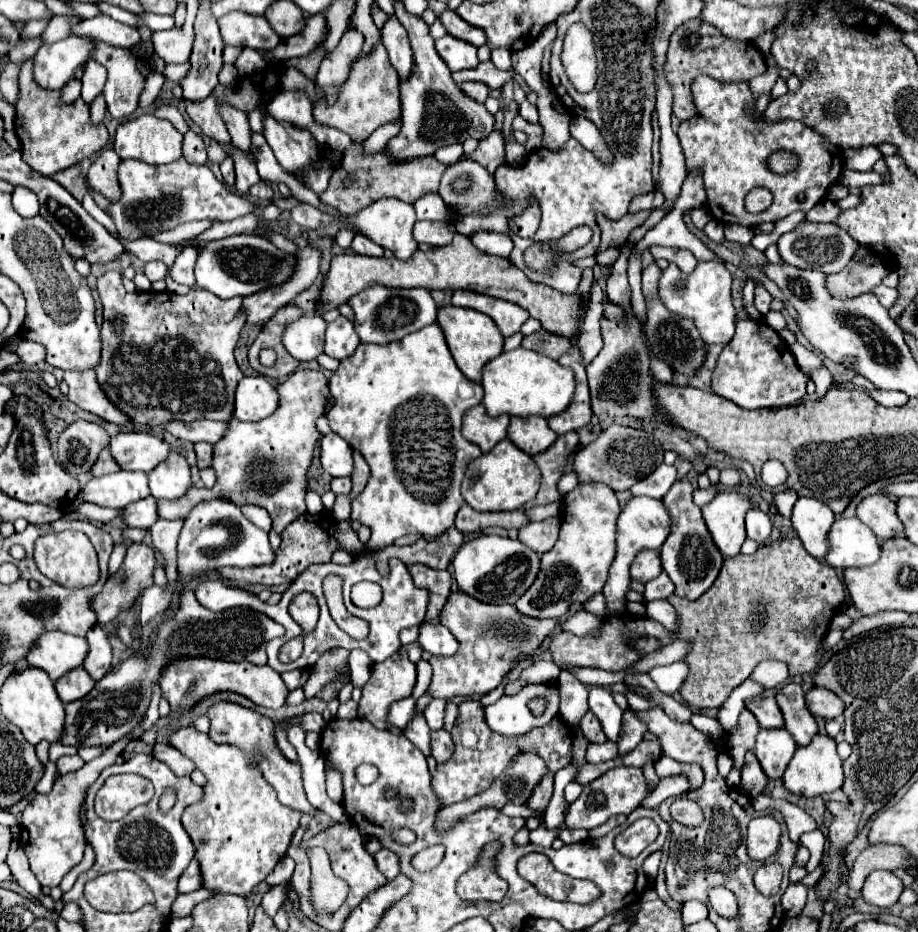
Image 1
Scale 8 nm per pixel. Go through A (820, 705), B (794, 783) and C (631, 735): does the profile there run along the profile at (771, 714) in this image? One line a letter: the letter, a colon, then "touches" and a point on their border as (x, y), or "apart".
A: apart
B: apart
C: apart

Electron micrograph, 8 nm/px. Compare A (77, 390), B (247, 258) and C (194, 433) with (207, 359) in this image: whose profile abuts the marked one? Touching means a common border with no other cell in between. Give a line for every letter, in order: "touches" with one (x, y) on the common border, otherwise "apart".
A: touches (108, 398)
B: touches (217, 295)
C: touches (194, 421)

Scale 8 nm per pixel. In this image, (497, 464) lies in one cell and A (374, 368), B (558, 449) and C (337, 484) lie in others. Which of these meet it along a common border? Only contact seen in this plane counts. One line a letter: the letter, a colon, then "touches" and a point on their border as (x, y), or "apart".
A: touches (463, 477)
B: touches (540, 482)
C: apart

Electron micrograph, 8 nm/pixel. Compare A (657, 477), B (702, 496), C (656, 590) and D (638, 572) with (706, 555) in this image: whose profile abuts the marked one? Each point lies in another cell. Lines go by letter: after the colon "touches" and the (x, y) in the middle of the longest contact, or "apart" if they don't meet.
A: touches (668, 490)
B: touches (694, 502)
C: touches (670, 579)
D: touches (660, 560)

